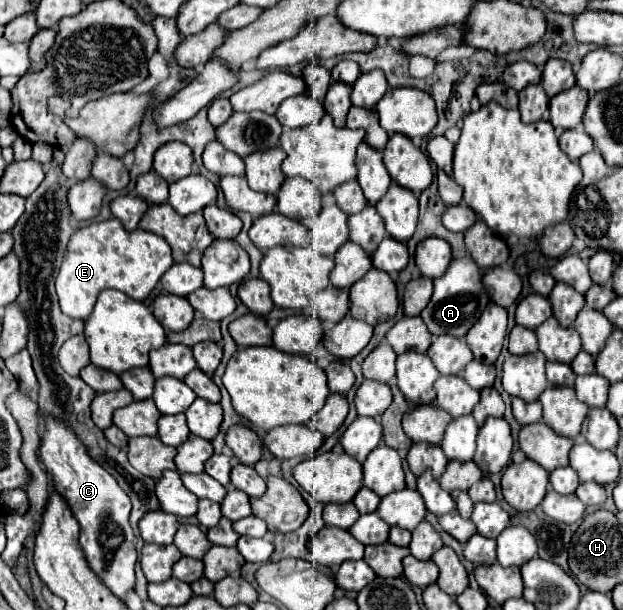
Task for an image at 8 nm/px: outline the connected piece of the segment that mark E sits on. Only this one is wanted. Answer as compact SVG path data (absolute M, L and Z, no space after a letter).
M116 218L92 222L78 228L68 242L62 268L56 278L60 308L70 318L86 320L96 304L98 294L106 288L118 288L130 298L144 300L172 264L172 252L162 236L144 232L140 228L126 232Z

